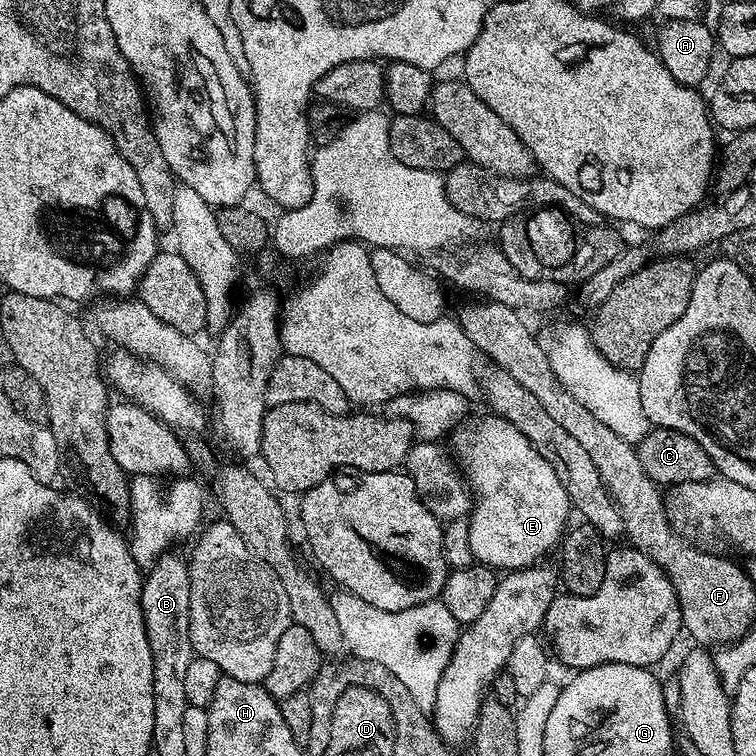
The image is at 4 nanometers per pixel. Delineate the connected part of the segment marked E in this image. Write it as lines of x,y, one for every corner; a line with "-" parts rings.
495,414
487,415
473,415
465,419
450,436
453,446
456,447
455,463
475,497
471,513
467,517
472,555
479,563
486,564
493,570
531,568
539,565
543,561
540,559
563,541
570,524
568,515
573,515
574,509
554,472
554,467
538,454
538,450
531,445
526,435
506,418

